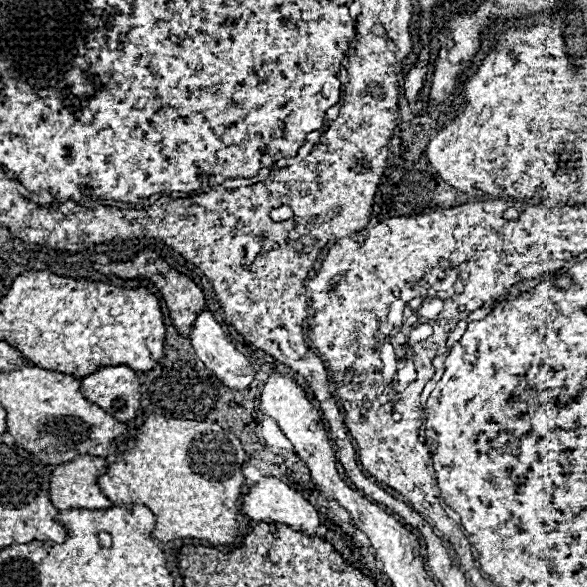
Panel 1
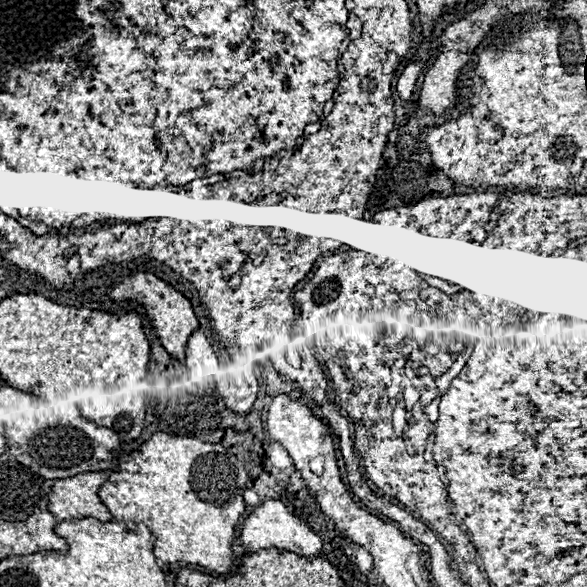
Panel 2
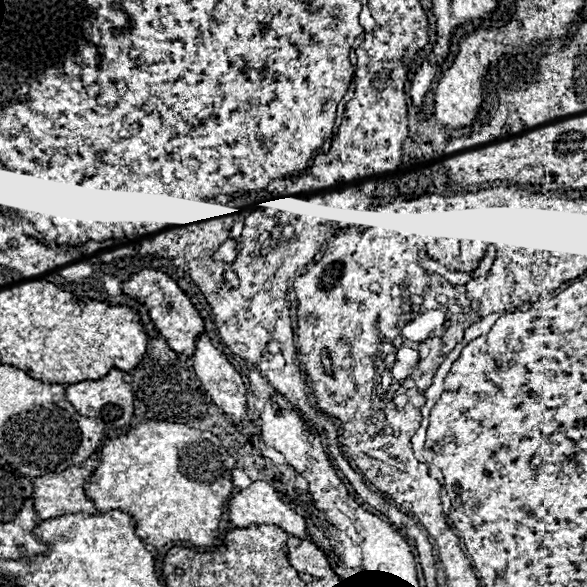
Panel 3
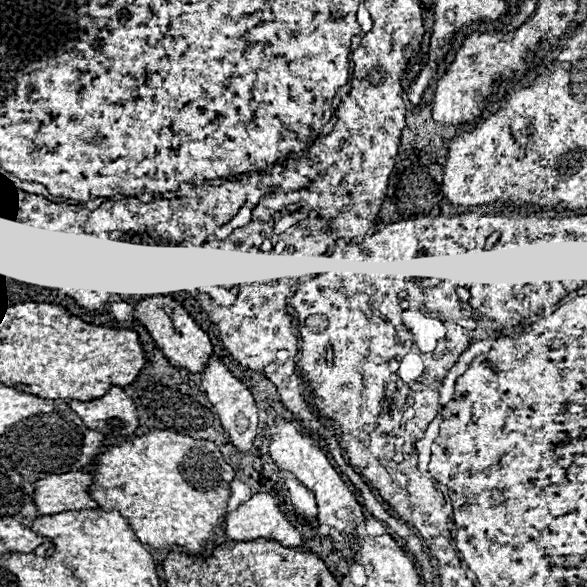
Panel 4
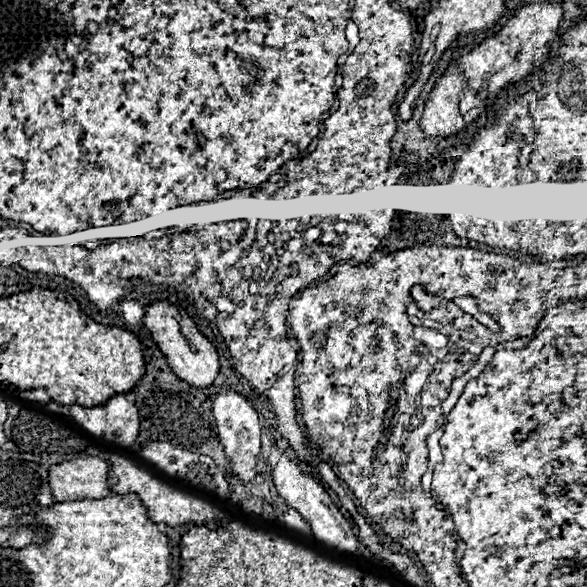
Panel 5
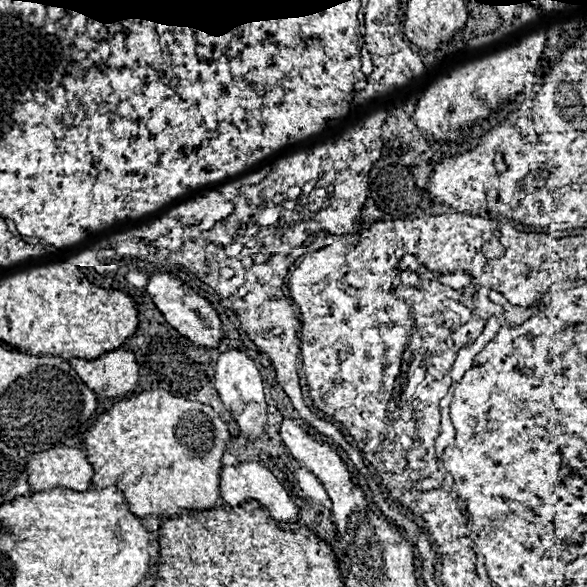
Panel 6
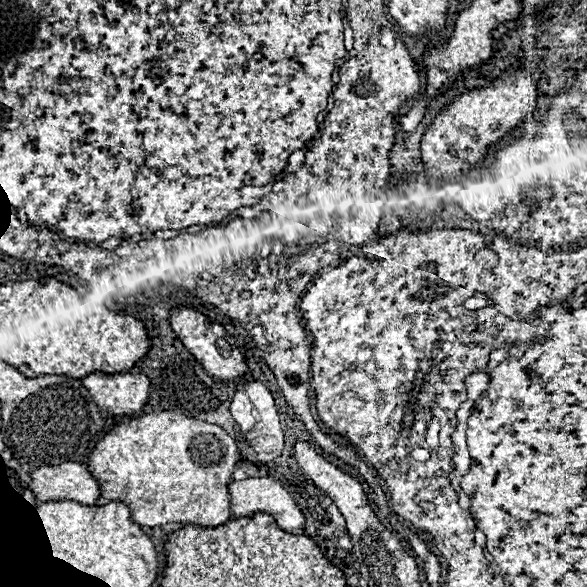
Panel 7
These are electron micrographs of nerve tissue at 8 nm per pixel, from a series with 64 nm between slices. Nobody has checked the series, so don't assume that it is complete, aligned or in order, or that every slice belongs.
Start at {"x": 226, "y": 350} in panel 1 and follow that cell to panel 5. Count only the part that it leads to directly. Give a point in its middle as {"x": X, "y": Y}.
{"x": 238, "y": 426}

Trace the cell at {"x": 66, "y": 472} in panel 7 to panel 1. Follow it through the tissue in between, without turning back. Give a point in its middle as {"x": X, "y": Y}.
{"x": 73, "y": 486}

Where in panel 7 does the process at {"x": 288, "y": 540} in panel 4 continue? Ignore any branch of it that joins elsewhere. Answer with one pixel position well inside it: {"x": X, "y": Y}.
{"x": 264, "y": 495}

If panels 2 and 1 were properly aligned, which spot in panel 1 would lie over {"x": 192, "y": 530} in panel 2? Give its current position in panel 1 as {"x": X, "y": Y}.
{"x": 188, "y": 503}

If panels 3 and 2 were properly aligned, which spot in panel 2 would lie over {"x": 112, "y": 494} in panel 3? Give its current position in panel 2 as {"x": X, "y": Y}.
{"x": 122, "y": 502}

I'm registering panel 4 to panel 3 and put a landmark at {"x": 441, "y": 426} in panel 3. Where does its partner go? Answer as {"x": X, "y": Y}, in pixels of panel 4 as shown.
{"x": 445, "y": 433}

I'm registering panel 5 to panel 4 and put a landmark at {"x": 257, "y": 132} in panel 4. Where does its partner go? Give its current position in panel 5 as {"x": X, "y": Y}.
{"x": 243, "y": 147}

